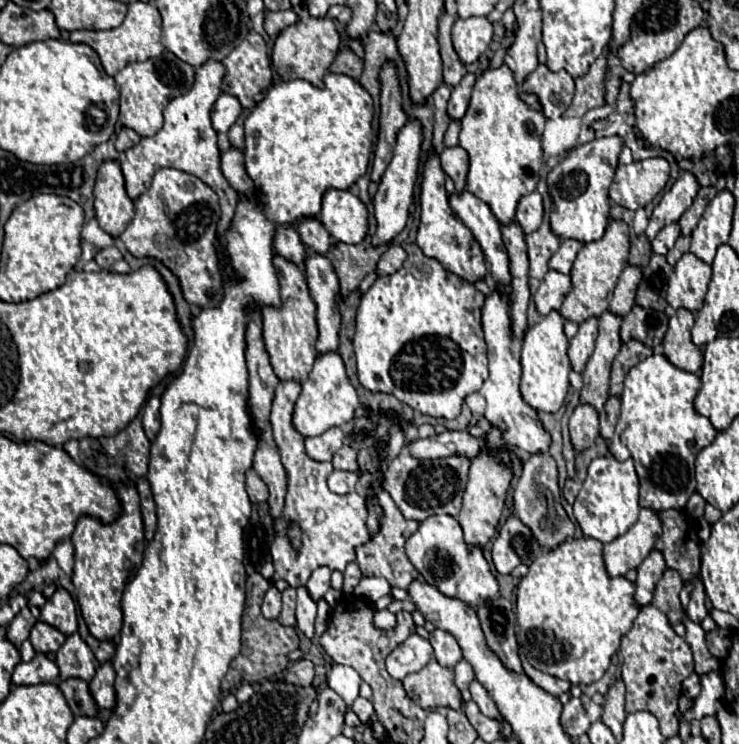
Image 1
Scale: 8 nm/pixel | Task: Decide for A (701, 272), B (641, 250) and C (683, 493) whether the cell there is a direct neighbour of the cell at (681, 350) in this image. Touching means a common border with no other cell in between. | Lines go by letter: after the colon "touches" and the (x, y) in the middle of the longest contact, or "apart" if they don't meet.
A: touches (684, 308)
B: apart
C: touches (677, 366)

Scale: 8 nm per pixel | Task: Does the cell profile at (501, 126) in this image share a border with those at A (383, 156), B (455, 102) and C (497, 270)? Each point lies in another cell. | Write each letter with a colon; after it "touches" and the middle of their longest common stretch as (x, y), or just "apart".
A: apart
B: touches (469, 98)
C: touches (485, 203)

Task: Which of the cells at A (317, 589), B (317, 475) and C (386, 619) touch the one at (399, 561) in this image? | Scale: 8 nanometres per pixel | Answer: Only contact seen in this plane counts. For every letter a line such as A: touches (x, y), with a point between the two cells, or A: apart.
A: apart
B: touches (361, 546)
C: apart

